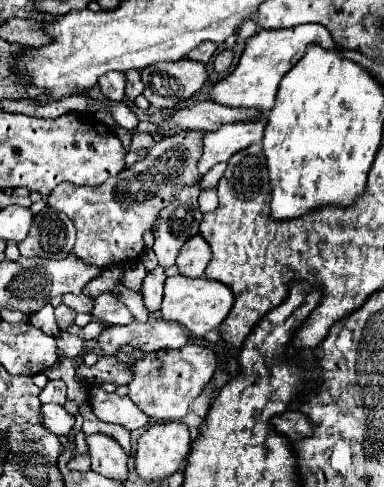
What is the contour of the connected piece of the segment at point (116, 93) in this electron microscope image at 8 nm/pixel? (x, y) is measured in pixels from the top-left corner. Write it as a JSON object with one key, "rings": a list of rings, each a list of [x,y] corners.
{"rings":[[[107,72],[99,78],[99,88],[103,96],[107,96],[113,102],[121,102],[125,96],[125,86],[127,86],[127,76],[125,72]]]}

